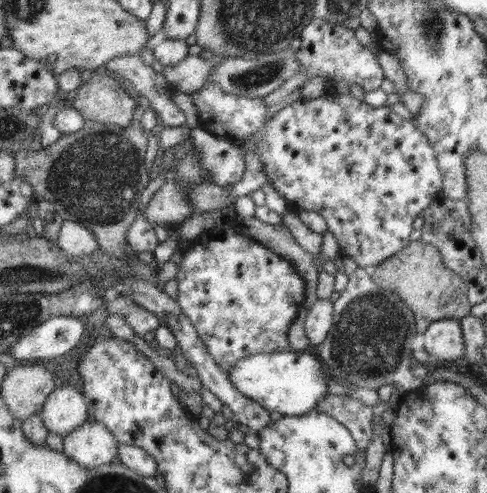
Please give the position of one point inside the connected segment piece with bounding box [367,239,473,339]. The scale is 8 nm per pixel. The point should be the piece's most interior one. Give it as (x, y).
(432, 291)

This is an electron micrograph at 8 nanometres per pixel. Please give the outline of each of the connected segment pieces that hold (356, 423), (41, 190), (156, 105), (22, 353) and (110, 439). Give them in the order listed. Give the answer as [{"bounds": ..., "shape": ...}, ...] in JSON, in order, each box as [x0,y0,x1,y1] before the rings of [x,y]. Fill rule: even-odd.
[{"bounds":[314,393,373,451],"shape":[[[328,393],[314,410],[329,414],[341,422],[352,433],[360,451],[365,451],[368,442],[373,438],[372,407],[346,395]]]},{"bounds":[14,120,153,259],"shape":[[[87,120],[82,130],[62,135],[57,142],[38,152],[27,147],[14,151],[16,176],[26,179],[32,185],[37,200],[50,201],[64,221],[77,222],[92,231],[99,248],[119,259],[129,256],[126,251],[126,234],[130,225],[139,216],[140,197],[153,175],[146,170],[146,150],[120,150],[120,126]]]},{"bounds":[105,55,186,126],"shape":[[[129,55],[111,59],[105,64],[108,70],[116,73],[126,85],[133,86],[133,91],[144,98],[146,107],[154,110],[162,118],[164,125],[182,126],[186,117],[172,99],[172,88],[163,74],[159,74],[150,65],[144,64],[138,55]]]},{"bounds":[7,315,86,363],"shape":[[[58,315],[34,327],[7,352],[21,362],[46,363],[77,348],[86,334],[84,317]]]},{"bounds":[63,420,118,470],"shape":[[[87,420],[63,436],[63,451],[76,463],[95,470],[118,457],[116,437],[98,421]]]}]

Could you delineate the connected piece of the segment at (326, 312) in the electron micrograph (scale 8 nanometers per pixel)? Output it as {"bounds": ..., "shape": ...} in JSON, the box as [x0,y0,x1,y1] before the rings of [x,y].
{"bounds":[304,299,334,347],"shape":[[[316,299],[310,305],[308,316],[304,322],[306,337],[310,339],[310,347],[316,347],[328,336],[334,318],[334,303],[330,299]]]}

